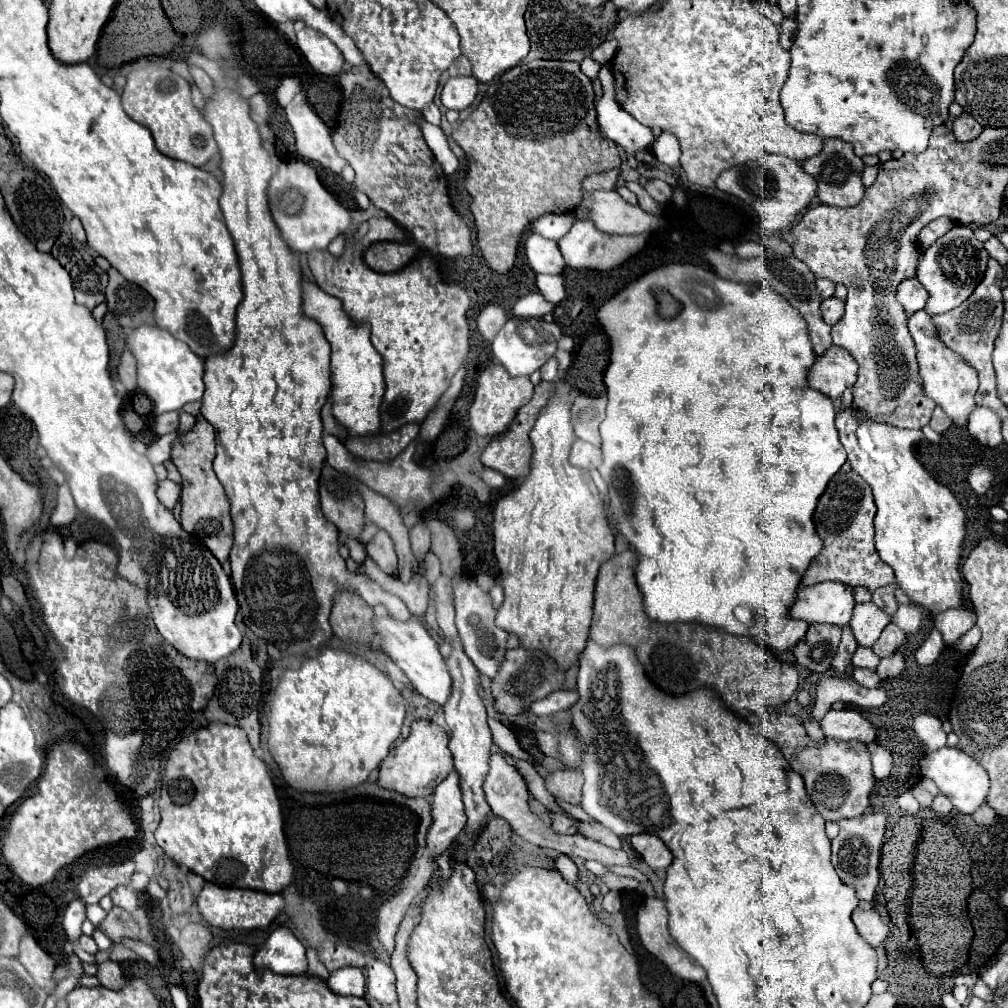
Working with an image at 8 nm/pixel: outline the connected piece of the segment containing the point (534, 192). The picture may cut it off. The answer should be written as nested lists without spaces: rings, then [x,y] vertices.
[[[532,60],[510,68],[488,86],[480,106],[454,128],[452,138],[464,150],[468,164],[474,160],[474,172],[468,168],[464,184],[472,196],[470,210],[476,220],[478,248],[496,272],[506,272],[514,264],[520,234],[528,224],[544,214],[574,212],[580,200],[580,182],[594,172],[620,166],[616,144],[600,136],[600,126],[596,124],[592,80],[582,74],[576,62]]]

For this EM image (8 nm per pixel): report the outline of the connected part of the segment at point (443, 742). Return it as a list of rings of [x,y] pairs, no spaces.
[[[416,720],[412,722],[412,730],[410,736],[392,750],[392,754],[388,754],[382,764],[380,764],[380,772],[378,772],[378,784],[382,788],[392,788],[392,792],[400,792],[402,796],[430,796],[434,794],[436,786],[454,770],[454,762],[452,762],[452,754],[448,750],[448,734],[426,720]]]

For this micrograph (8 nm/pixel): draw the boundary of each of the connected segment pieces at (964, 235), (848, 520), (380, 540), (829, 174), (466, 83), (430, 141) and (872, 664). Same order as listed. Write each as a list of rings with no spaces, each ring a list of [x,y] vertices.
[[[956,226],[946,236],[936,240],[922,256],[918,266],[918,280],[920,284],[930,292],[930,298],[926,302],[926,312],[930,316],[944,314],[956,306],[960,306],[968,296],[974,292],[974,288],[980,284],[986,272],[988,252],[984,248],[984,242],[976,240],[974,230],[970,226]]]
[[[854,470],[834,474],[824,494],[818,498],[818,506],[812,516],[816,534],[822,538],[824,546],[820,554],[810,562],[800,586],[804,588],[818,582],[840,582],[850,588],[862,586],[868,592],[874,592],[882,586],[894,584],[894,570],[880,560],[874,548],[874,516],[876,504],[870,484],[854,474]]]
[[[378,532],[368,544],[366,544],[368,556],[388,574],[392,576],[396,572],[396,552],[394,552],[394,542],[388,536],[388,532]]]
[[[826,140],[824,150],[814,158],[804,160],[802,168],[818,182],[818,198],[822,204],[848,208],[848,206],[856,206],[864,196],[864,184],[862,184],[864,162],[862,162],[862,158],[858,158],[854,154],[852,144],[848,144],[848,142]]]
[[[456,76],[444,84],[442,104],[452,110],[468,108],[478,92],[478,80],[474,76]]]
[[[422,120],[422,132],[424,132],[424,140],[426,144],[430,146],[430,150],[434,152],[436,160],[442,164],[444,172],[446,174],[454,174],[456,168],[458,168],[458,158],[452,154],[450,146],[448,146],[448,140],[442,132],[440,126],[432,126],[428,124],[426,120]]]
[[[858,648],[852,656],[852,664],[854,666],[860,666],[860,668],[870,668],[870,670],[876,670],[880,658],[872,652],[872,648]]]

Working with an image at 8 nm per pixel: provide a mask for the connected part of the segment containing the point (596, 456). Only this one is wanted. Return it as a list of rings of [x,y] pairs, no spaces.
[[[584,440],[574,442],[572,452],[570,452],[570,462],[576,468],[592,470],[592,468],[600,466],[600,460],[602,460],[602,450],[598,446],[594,446],[590,442],[584,442]]]

